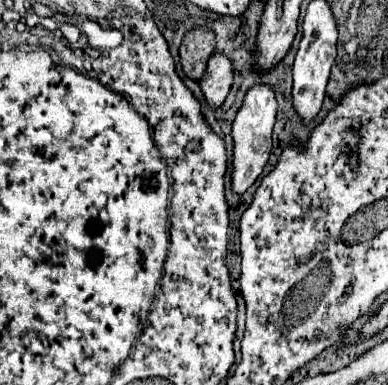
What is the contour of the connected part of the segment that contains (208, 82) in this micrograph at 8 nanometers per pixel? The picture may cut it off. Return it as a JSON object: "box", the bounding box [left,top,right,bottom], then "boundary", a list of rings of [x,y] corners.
{"box":[199,54,233,108],"boundary":[[[215,54],[207,64],[207,70],[205,70],[203,78],[199,80],[205,102],[211,108],[221,108],[221,104],[225,102],[225,98],[229,94],[231,82],[233,82],[231,60],[227,60],[225,56]]]}

